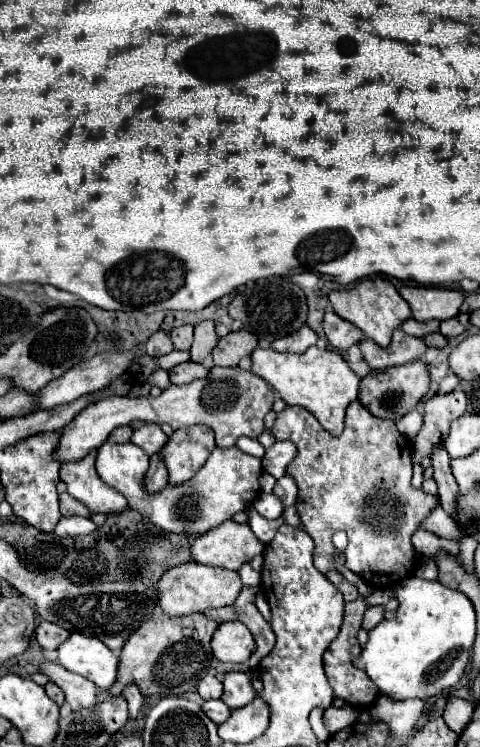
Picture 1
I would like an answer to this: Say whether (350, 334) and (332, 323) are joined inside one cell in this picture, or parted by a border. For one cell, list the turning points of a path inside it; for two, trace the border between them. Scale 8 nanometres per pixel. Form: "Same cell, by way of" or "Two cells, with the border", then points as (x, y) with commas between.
Same cell, by way of (345, 340), (331, 327)

